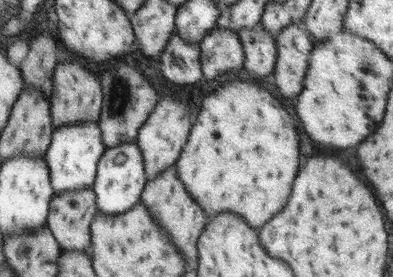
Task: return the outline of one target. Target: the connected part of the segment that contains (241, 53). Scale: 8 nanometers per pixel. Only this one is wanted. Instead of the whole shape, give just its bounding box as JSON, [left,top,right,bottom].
[199,27,246,79]

